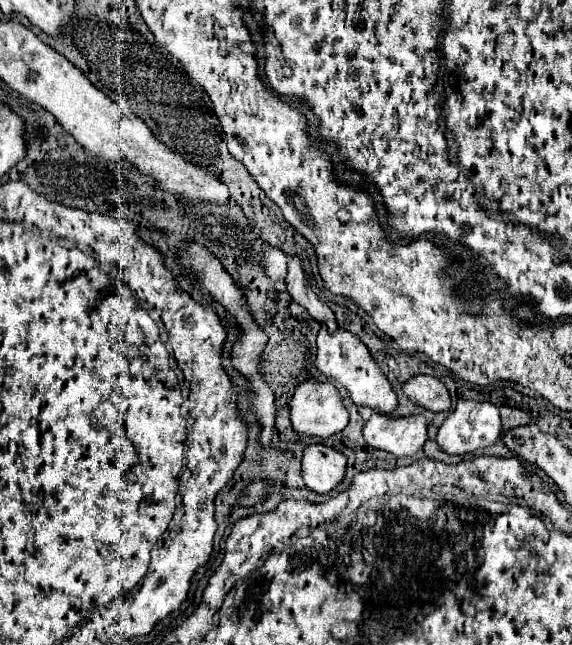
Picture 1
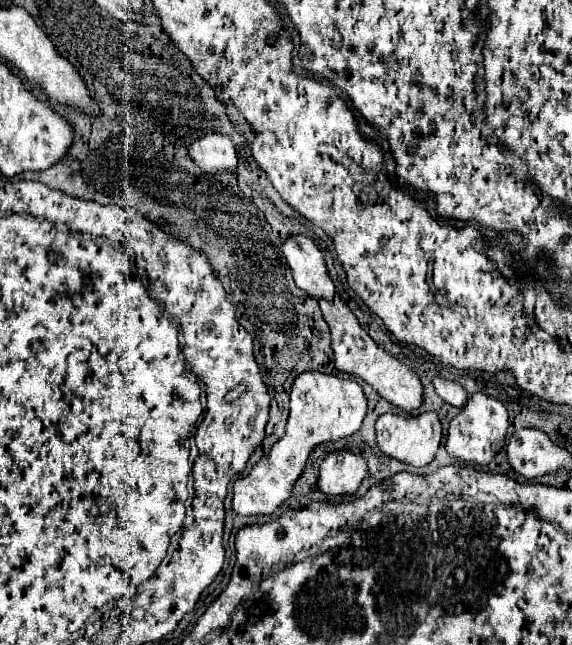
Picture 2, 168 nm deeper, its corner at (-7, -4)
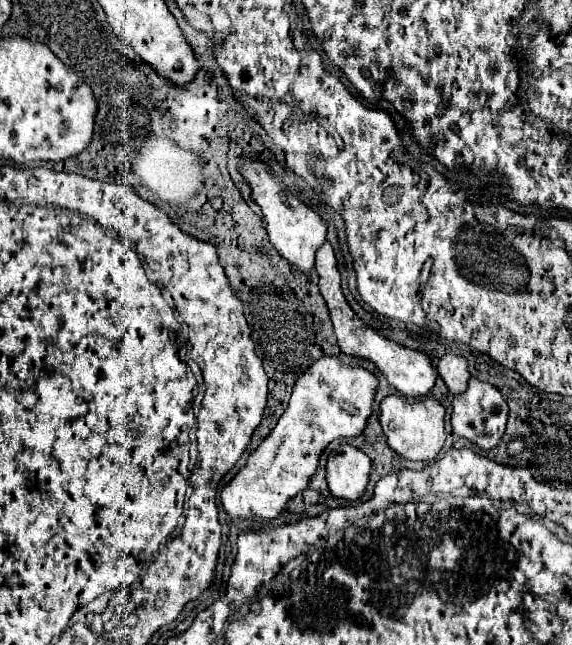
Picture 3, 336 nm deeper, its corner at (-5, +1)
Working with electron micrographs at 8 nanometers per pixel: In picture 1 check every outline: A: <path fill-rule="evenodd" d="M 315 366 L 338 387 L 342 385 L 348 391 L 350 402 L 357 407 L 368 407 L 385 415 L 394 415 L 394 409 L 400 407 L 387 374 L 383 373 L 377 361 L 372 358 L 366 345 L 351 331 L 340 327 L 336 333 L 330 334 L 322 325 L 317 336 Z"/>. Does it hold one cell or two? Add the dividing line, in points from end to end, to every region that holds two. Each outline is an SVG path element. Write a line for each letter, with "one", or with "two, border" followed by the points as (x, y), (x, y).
A: one

